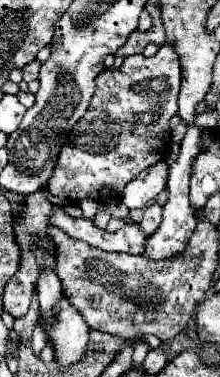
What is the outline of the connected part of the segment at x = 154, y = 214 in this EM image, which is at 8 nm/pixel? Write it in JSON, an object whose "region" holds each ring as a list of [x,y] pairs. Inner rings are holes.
{"region":[[[150,205],[146,211],[144,211],[144,219],[140,223],[140,227],[152,235],[158,227],[160,227],[160,221],[162,221],[162,207],[160,205]]]}

